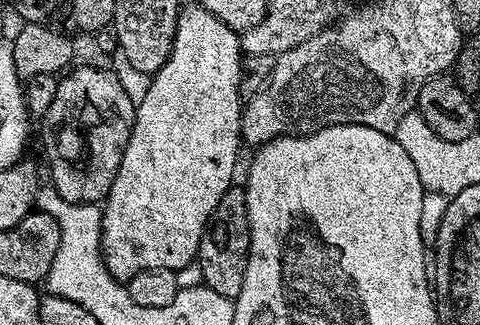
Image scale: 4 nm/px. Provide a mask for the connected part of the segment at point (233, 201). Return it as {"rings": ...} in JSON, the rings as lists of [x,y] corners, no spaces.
{"rings":[[[232,184],[221,196],[221,204],[211,213],[207,227],[203,229],[203,239],[199,245],[197,262],[201,266],[202,285],[221,292],[221,296],[234,299],[245,284],[245,268],[251,243],[251,224],[247,211],[247,191],[242,185]]]}

